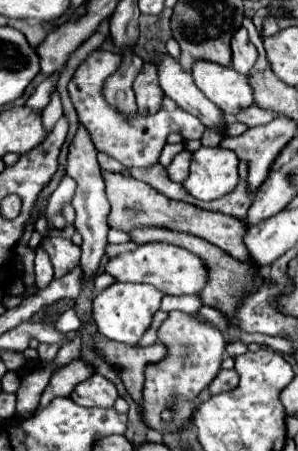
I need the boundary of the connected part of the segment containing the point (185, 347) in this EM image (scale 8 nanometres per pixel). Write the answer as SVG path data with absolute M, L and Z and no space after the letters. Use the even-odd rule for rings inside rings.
M169 311L167 319L161 323L157 331L157 339L167 347L167 357L145 367L143 419L155 431L181 433L191 423L191 417L197 409L199 393L209 387L209 383L221 369L225 339L219 329L183 311ZM165 409L171 409L171 421L161 419L161 413Z

